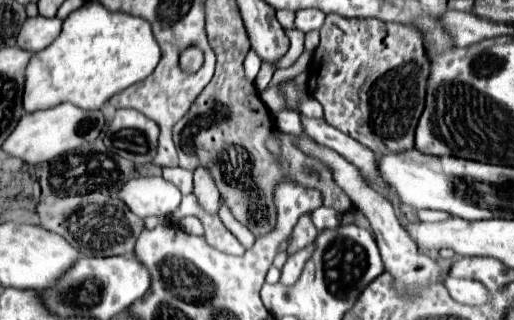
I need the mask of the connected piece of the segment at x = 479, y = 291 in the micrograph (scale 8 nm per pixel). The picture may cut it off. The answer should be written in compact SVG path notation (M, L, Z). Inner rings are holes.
M445 278L445 288L449 292L449 296L461 304L483 304L489 298L487 288L483 288L483 284L479 284L477 280L467 280L467 278Z

